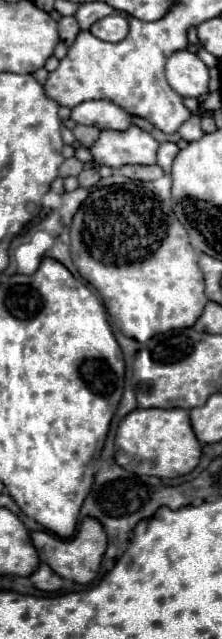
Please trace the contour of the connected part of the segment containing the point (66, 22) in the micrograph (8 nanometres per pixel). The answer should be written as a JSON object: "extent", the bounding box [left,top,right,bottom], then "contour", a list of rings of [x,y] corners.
{"extent":[59,17,79,45],"contour":[[[63,17],[59,21],[59,37],[65,45],[71,45],[79,33],[79,23],[75,17]]]}

